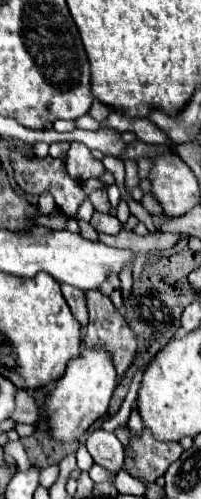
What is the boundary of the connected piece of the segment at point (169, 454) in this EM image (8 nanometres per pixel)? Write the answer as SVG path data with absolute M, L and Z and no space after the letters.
M143 428L141 438L131 438L123 468L137 480L155 482L183 454L179 442L159 442Z

